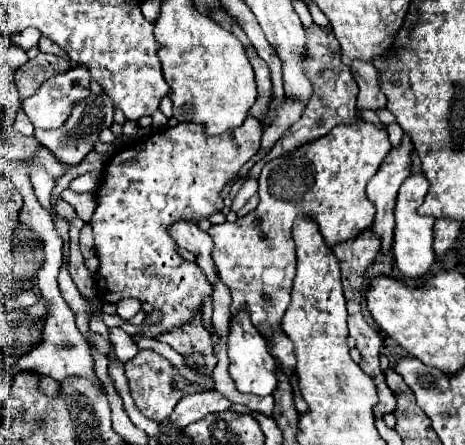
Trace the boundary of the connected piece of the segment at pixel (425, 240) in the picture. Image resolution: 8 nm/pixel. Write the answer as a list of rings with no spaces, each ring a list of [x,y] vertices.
[[[418,172],[418,174],[412,174],[404,180],[404,184],[400,186],[400,192],[398,192],[398,202],[396,202],[396,208],[394,208],[394,216],[396,216],[396,226],[394,226],[394,242],[392,242],[392,252],[394,252],[394,258],[396,258],[396,264],[400,268],[400,272],[410,278],[410,280],[416,280],[420,278],[422,274],[426,274],[434,262],[434,248],[432,248],[432,242],[434,242],[434,222],[436,218],[428,218],[428,216],[420,216],[418,214],[418,206],[424,202],[424,196],[428,192],[428,178]]]

